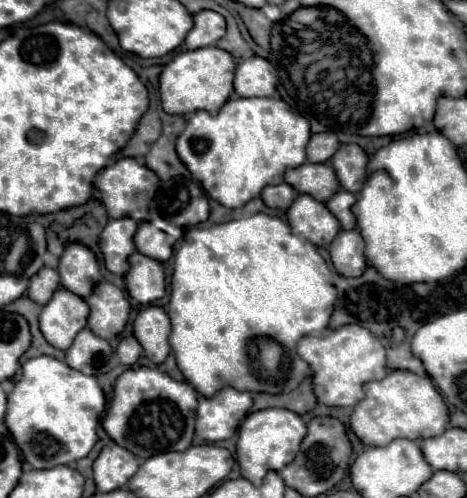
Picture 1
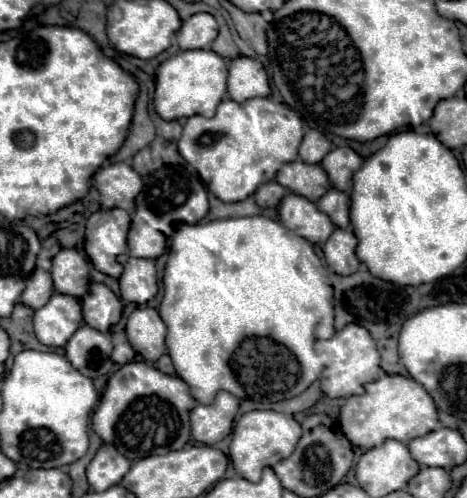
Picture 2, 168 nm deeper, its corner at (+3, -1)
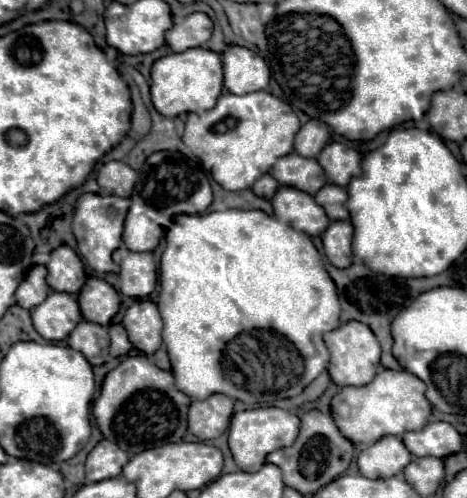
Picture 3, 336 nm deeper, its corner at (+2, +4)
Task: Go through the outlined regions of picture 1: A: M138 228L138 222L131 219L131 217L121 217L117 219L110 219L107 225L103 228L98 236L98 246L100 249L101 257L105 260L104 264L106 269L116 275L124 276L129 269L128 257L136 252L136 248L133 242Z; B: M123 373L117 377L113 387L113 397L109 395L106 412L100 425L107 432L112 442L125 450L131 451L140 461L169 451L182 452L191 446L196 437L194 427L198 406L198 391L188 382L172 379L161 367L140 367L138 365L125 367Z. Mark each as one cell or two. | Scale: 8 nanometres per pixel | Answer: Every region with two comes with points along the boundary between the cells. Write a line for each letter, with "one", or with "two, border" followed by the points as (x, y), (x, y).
A: one
B: one

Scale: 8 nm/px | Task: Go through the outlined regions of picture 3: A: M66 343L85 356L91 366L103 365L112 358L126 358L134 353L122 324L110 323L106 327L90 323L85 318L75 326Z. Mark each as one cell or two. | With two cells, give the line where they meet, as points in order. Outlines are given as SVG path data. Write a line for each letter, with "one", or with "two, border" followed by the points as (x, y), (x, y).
A: two, border (107, 327), (105, 329), (109, 338), (107, 350), (111, 358)

